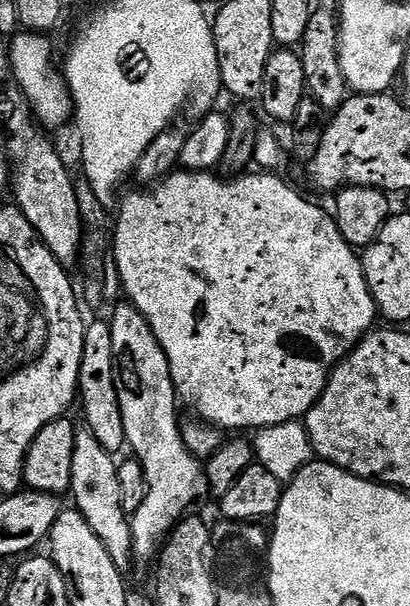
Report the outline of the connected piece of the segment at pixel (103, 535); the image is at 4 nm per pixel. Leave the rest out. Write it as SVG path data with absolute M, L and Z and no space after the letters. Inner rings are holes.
M86 429L76 430L75 452L73 453L73 473L71 474L70 498L75 498L74 510L79 511L89 521L97 537L109 549L109 557L120 569L127 569L133 563L131 553L131 520L121 505L121 481L119 463L112 452L97 445L97 437Z

